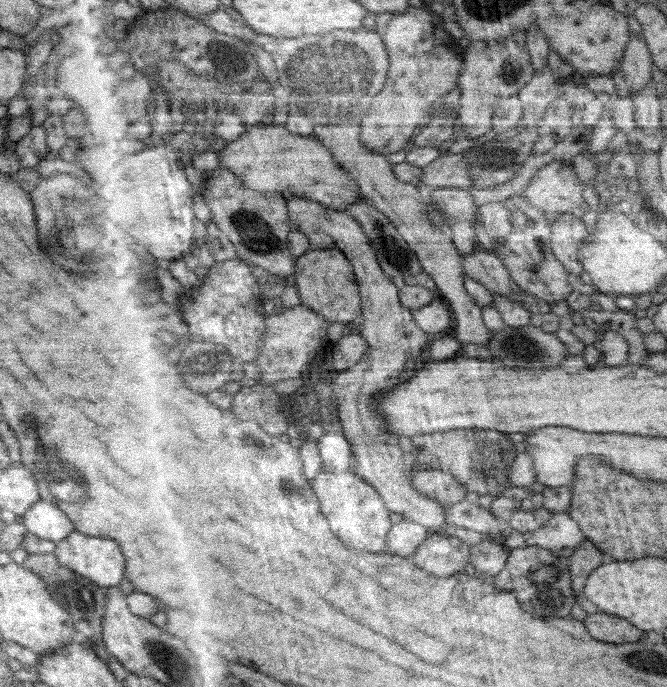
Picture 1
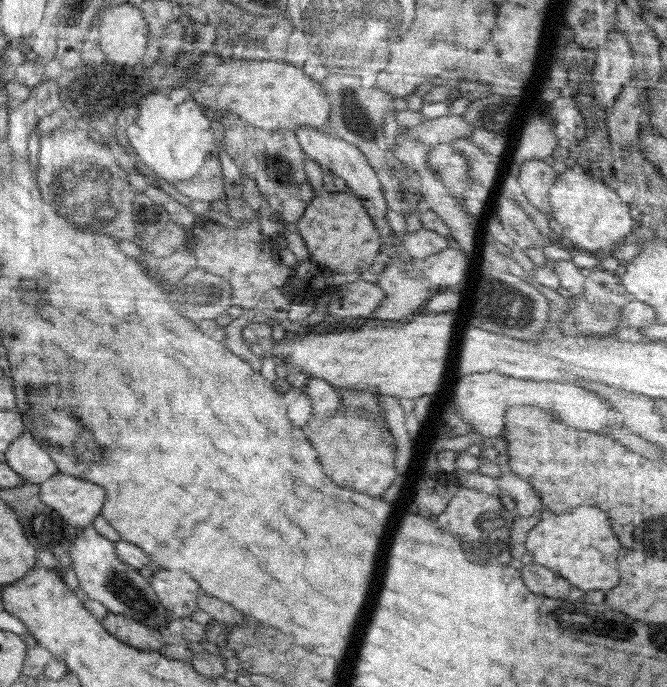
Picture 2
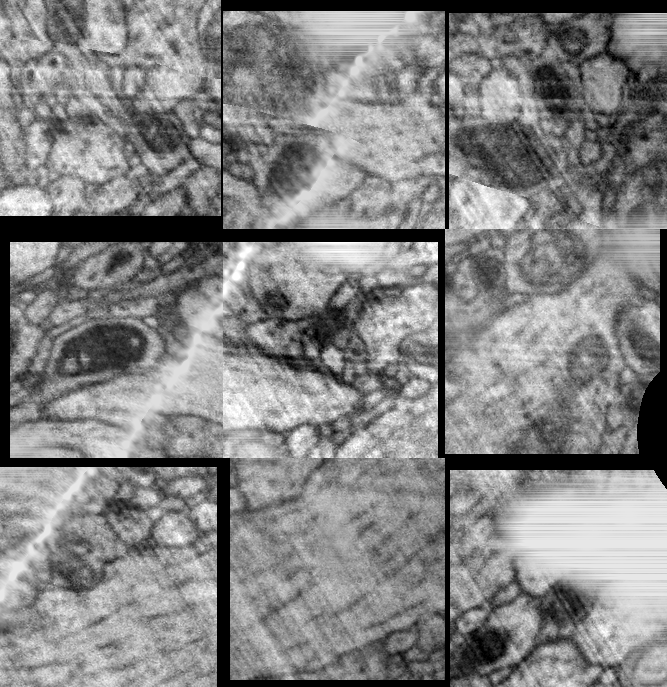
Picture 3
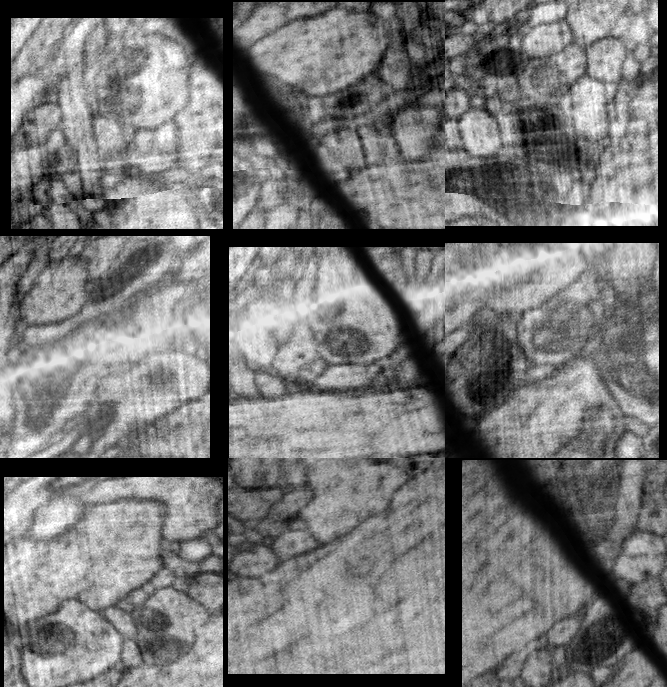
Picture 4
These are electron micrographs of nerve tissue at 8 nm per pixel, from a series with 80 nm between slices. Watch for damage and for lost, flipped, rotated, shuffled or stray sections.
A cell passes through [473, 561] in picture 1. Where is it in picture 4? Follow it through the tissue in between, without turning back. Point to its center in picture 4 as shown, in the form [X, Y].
[211, 590]

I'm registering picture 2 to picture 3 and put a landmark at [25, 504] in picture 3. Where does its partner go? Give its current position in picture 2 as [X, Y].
[535, 466]

